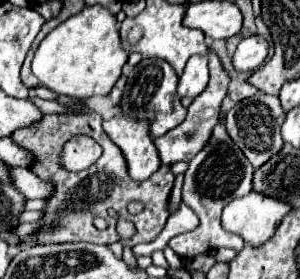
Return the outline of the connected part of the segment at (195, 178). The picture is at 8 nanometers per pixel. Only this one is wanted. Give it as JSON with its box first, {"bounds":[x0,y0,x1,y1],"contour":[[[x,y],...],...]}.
{"bounds":[168,122,254,260],"contour":[[[220,122],[218,128],[214,128],[214,134],[212,134],[210,142],[206,144],[206,148],[202,148],[202,152],[198,152],[190,160],[190,166],[184,172],[182,202],[198,214],[200,226],[188,234],[180,234],[180,236],[172,238],[168,246],[184,260],[194,260],[196,256],[214,252],[218,248],[232,248],[232,250],[240,252],[244,248],[244,240],[240,236],[226,232],[220,226],[220,214],[228,202],[232,202],[234,198],[240,198],[252,190],[252,174],[254,174],[252,164],[246,160],[242,150],[230,140],[224,124]]]}

